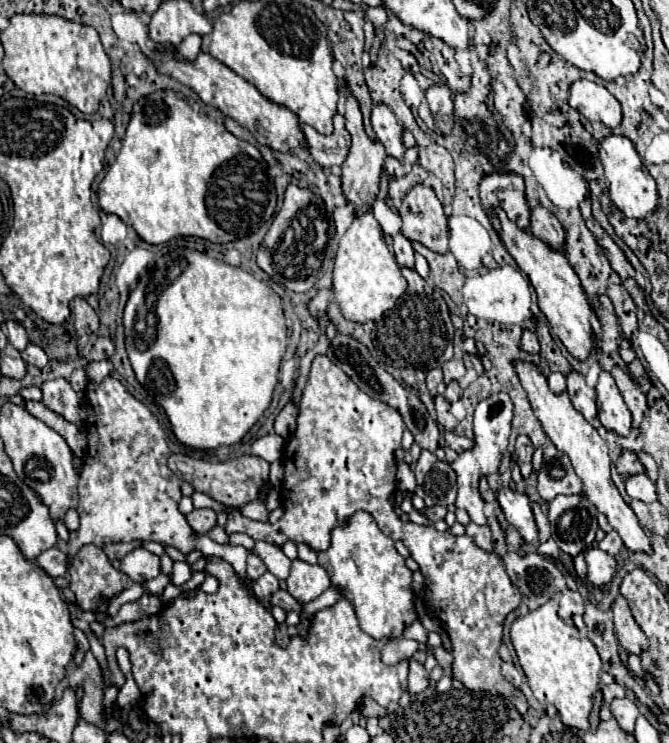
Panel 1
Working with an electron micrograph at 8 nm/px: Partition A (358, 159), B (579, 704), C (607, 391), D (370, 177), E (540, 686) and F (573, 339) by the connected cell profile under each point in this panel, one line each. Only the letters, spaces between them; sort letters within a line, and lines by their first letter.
A D
B E
C
F

